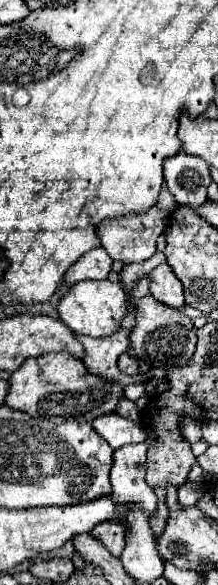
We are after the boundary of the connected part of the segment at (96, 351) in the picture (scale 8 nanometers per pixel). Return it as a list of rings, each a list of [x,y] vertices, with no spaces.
[[[127,303],[127,315],[121,321],[121,331],[119,333],[109,335],[109,337],[101,337],[101,339],[77,335],[77,339],[85,347],[83,365],[85,365],[85,369],[89,369],[89,373],[105,377],[107,381],[113,381],[121,387],[127,387],[135,381],[147,381],[149,379],[145,373],[139,373],[137,377],[129,377],[129,375],[123,375],[117,369],[117,357],[127,351],[127,345],[129,345],[127,335],[129,335],[129,329],[133,327],[133,323],[135,323],[135,315],[133,315],[131,305]]]

